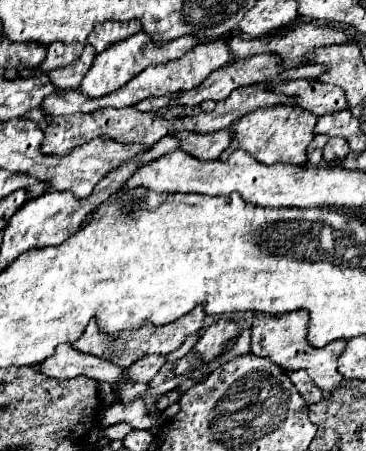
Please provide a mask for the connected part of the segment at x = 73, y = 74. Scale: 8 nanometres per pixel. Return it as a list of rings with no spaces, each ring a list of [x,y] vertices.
[[[85,45],[83,53],[77,61],[73,61],[69,67],[55,69],[49,73],[53,85],[57,85],[61,89],[79,89],[85,73],[89,71],[89,67],[93,63],[93,57],[95,57],[95,49],[91,45]]]

